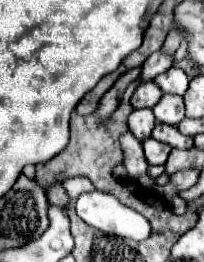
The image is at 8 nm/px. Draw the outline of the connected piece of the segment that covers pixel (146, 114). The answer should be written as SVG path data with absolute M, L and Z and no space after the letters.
M138 109L138 111L132 111L128 117L128 127L138 141L148 139L154 125L156 125L156 119L154 119L152 109Z

